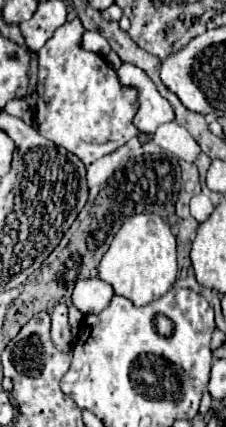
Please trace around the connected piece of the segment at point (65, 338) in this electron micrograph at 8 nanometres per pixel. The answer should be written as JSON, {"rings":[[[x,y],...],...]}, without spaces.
{"rings":[[[64,303],[56,305],[52,311],[50,337],[52,337],[52,343],[56,345],[58,351],[70,351],[72,335],[70,335],[70,325],[68,325],[68,307]]]}

